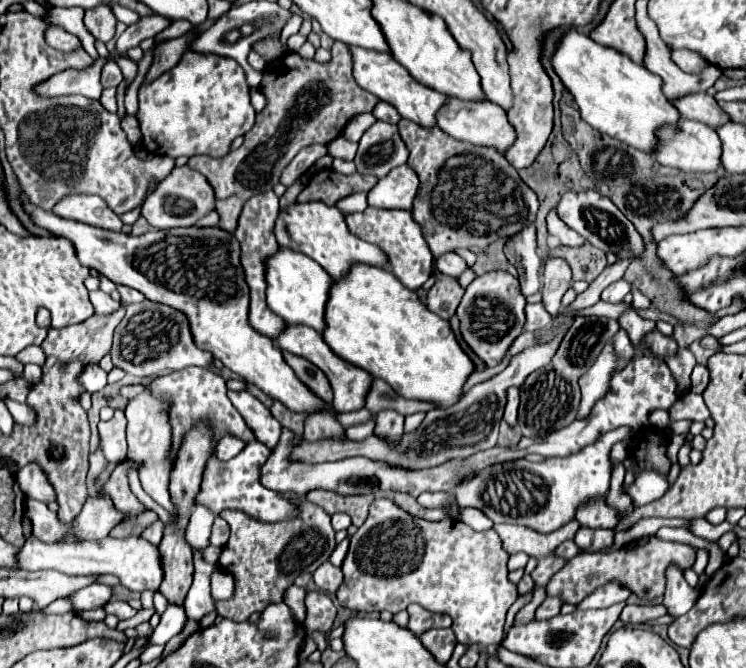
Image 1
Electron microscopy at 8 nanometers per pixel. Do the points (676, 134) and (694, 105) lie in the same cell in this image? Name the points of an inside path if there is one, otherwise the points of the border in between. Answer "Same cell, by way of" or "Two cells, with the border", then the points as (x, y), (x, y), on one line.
Two cells, with the border (681, 117), (687, 118), (688, 120), (703, 122), (704, 124), (707, 124), (711, 129), (716, 129)

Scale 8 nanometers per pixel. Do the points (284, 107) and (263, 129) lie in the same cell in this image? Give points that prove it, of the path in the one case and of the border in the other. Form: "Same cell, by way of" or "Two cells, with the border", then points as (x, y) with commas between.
Same cell, by way of (274, 120)

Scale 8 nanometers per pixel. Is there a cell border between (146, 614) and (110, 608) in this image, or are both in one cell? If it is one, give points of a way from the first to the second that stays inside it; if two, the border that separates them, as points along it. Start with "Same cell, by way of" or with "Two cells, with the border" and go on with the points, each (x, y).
Two cells, with the border (120, 621), (126, 621), (131, 619), (137, 614), (137, 611)

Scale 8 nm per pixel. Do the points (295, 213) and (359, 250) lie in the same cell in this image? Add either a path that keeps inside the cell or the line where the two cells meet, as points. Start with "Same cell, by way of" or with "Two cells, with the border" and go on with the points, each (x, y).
Same cell, by way of (308, 230), (338, 234), (352, 246), (356, 253)

